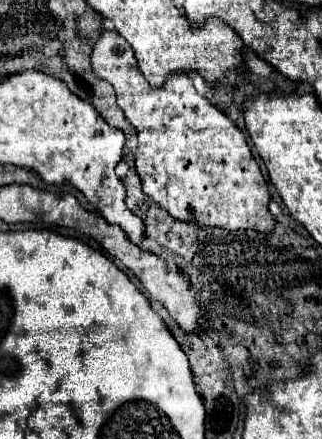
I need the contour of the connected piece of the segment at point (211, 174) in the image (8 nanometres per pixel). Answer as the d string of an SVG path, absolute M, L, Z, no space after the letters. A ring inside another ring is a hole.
M108 27L100 29L100 37L94 43L90 61L92 71L114 87L120 109L138 131L136 171L142 179L144 193L152 197L158 207L164 207L180 221L200 223L204 227L212 225L224 229L258 229L264 233L272 231L274 217L268 211L268 183L264 181L262 171L252 157L244 133L232 123L226 113L222 113L216 105L212 105L204 95L194 89L192 79L186 71L174 71L166 77L162 87L152 87L146 77L142 77L142 71L136 65L134 49L126 45L126 39L120 37L116 29Z

